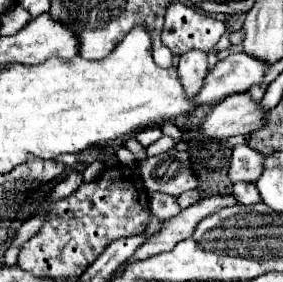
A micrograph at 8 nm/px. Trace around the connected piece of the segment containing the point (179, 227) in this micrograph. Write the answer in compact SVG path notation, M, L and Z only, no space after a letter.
M231 195L207 197L207 199L201 199L201 201L193 203L191 207L183 209L179 215L175 215L173 219L163 223L163 229L157 235L153 235L153 239L149 239L143 247L139 247L135 251L133 261L135 259L147 259L147 257L157 255L161 251L173 249L175 243L187 239L195 231L195 227L201 219L205 219L207 215L211 215L213 211L217 211L221 207L229 207L229 205L235 205L235 203L237 201Z

